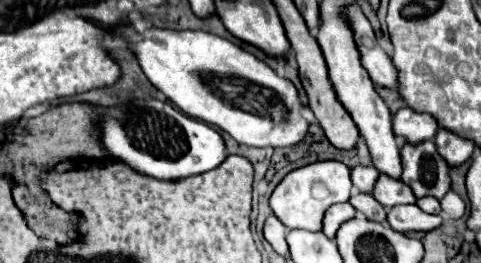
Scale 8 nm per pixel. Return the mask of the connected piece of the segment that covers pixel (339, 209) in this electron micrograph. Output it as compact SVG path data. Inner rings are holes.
M338 203L338 205L332 205L326 215L324 215L324 235L328 239L334 239L338 227L348 221L348 219L354 219L356 217L356 209L350 205L350 203Z

